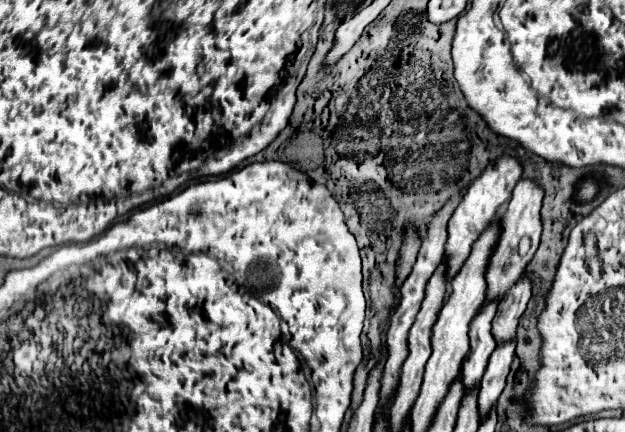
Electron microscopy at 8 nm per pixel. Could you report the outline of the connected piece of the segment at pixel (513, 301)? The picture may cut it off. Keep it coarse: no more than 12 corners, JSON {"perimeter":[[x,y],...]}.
{"perimeter":[[520,282],[498,302],[492,320],[496,344],[516,336],[532,282]]}

